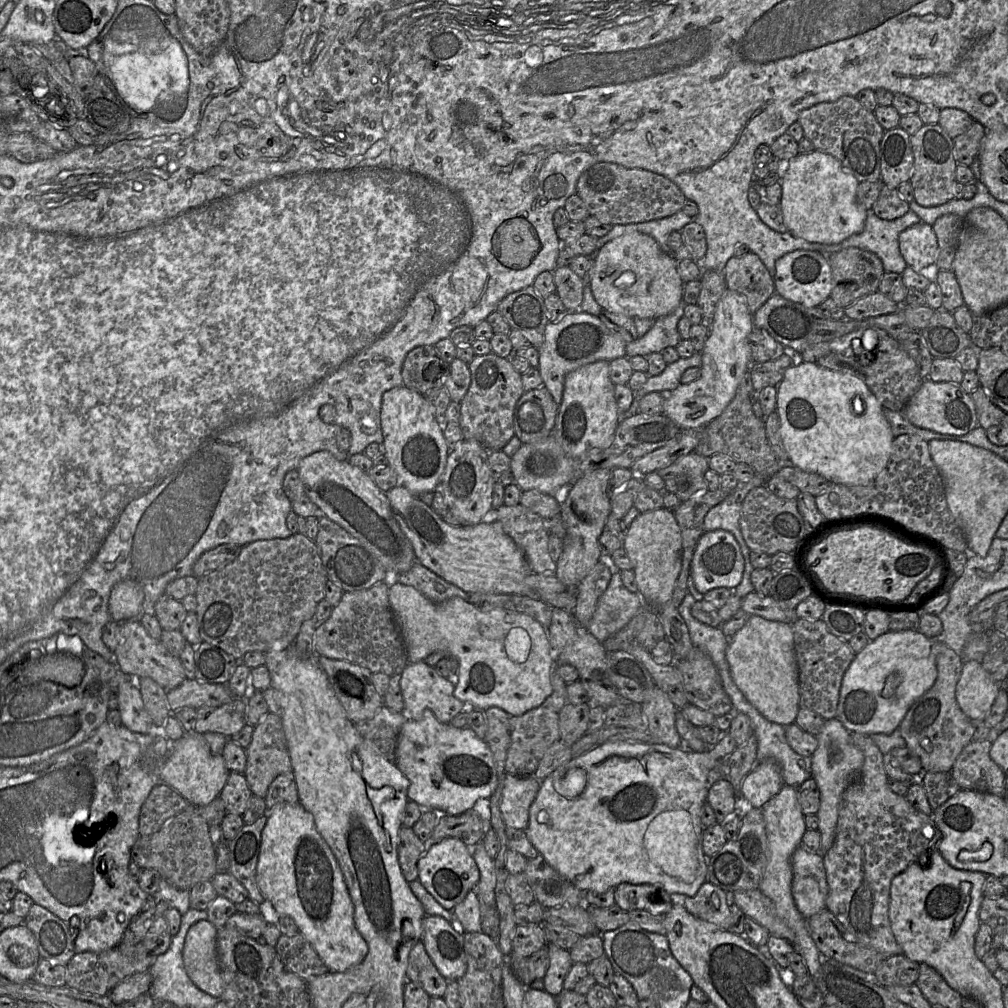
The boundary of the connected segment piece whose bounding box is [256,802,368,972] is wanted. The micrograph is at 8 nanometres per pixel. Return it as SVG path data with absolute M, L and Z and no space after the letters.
M300 802L297 803L279 803L268 810L266 806L266 817L268 817L267 823L262 831L262 842L260 847L260 854L256 869L256 880L260 891L266 899L266 902L271 904L271 912L276 914L286 915L292 918L299 928L299 932L306 938L306 940L315 949L320 959L325 966L332 972L345 972L357 965L359 965L366 957L368 953L368 945L365 939L361 936L355 927L354 923L354 905L350 898L347 886L339 864L331 851L328 844L325 842L321 834L316 828L313 815L307 811Z

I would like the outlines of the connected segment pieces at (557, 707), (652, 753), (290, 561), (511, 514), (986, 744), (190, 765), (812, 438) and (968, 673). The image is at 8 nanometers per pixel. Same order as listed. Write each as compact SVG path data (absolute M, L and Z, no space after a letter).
M555 665L552 671L551 684L552 694L539 707L521 716L510 717L510 745L504 765L505 773L514 776L532 776L547 749L560 740L558 723L561 709L568 703L567 684L558 674Z
M728 731L722 732L722 737L715 746L701 753L692 752L687 748L670 748L658 743L626 741L603 743L581 756L572 758L541 782L540 789L529 809L529 822L525 830L527 838L538 851L538 854L542 855L552 868L572 882L579 890L604 893L611 888L616 888L620 883L653 884L661 886L670 895L680 894L692 897L707 878L707 859L709 857L704 854L702 848L701 810L707 800L708 773L718 763L726 761L736 747L735 740L729 735Z
M304 534L249 543L242 547L234 561L198 580L194 596L202 642L218 647L238 660L252 651L265 653L288 649L295 642L301 625L314 618L318 603L325 598L327 580L317 545Z
M521 503L499 507L497 521L522 550L531 572L556 574L557 562L552 560L548 549L548 521Z
M971 741L962 749L950 771L960 790L1004 796L1006 776L990 757L992 741Z
M185 732L184 735L170 744L170 752L163 762L160 762L160 781L175 789L190 804L206 806L219 796L229 777L230 771L225 765L222 755L213 754L203 734Z
M796 359L777 386L776 412L788 462L803 471L819 474L836 484L869 486L873 485L889 462L895 437L884 408L868 386L851 374Z
M974 660L963 662L955 689L956 701L970 720L983 721L1002 685L990 677L980 662Z

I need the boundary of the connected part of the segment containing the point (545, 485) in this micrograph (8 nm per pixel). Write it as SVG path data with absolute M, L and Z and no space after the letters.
M553 434L534 443L522 443L511 456L510 469L516 483L522 491L535 489L555 497L558 489L566 484L574 485L574 459L569 457L556 441Z

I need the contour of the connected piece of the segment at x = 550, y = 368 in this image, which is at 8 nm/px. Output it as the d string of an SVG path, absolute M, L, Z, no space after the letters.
M580 310L568 311L558 322L546 325L543 344L538 348L538 370L543 385L549 390L554 401L560 405L563 398L565 376L584 365L599 361L611 361L626 356L624 339L610 330L598 316Z

